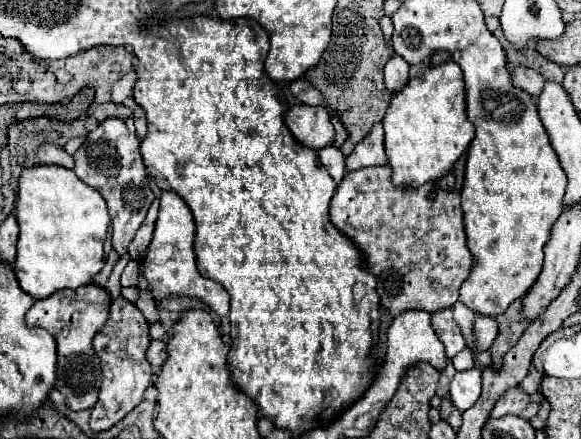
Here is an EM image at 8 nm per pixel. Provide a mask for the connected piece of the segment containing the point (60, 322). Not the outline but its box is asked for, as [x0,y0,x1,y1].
[26,285,112,411]

